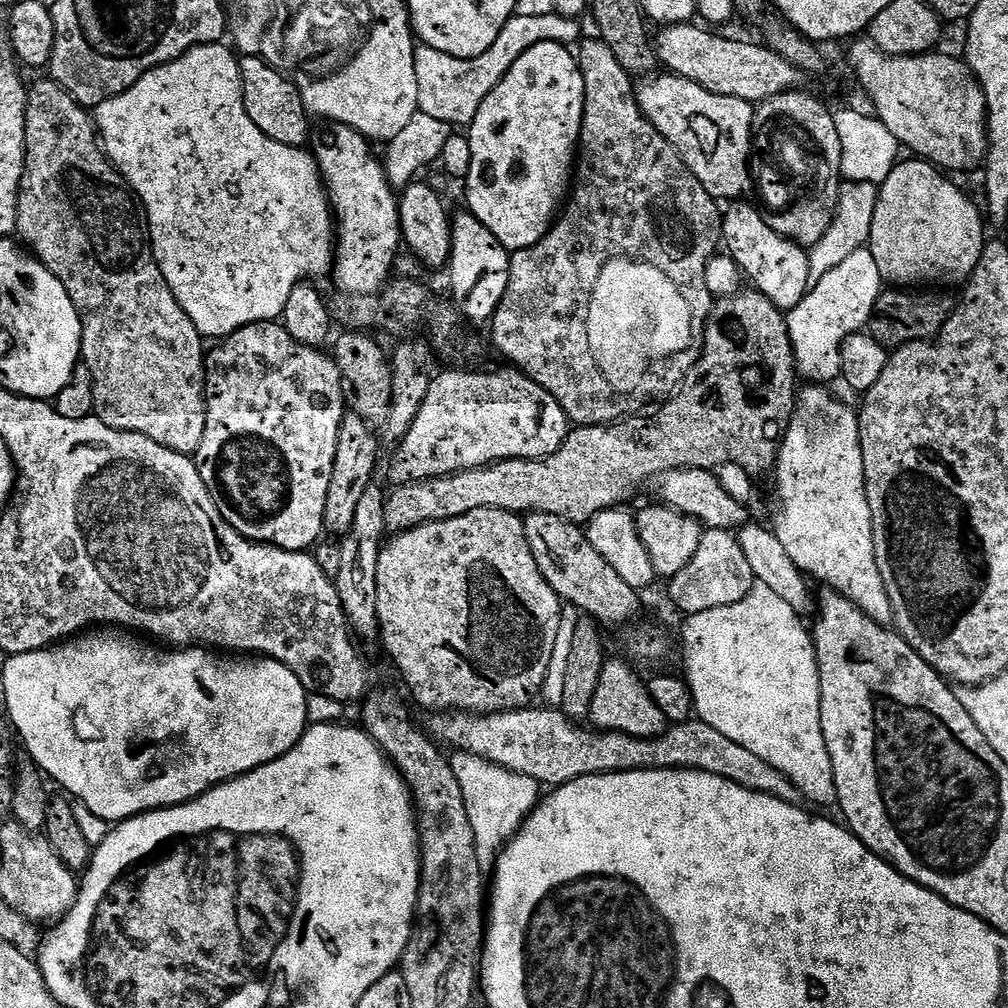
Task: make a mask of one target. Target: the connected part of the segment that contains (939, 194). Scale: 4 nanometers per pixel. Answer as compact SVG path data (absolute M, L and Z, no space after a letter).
M919 158L908 159L912 160L897 163L890 176L879 185L880 197L874 210L870 241L874 262L878 262L878 274L884 279L885 285L900 290L912 290L917 286L940 286L936 284L963 285L978 266L986 243L985 217L982 212L980 217L971 198L958 185L951 184L947 180L949 177L935 164Z

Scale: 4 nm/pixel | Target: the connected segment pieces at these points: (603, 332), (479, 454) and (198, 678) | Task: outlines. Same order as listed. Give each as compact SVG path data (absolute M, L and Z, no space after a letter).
M641 261L630 264L612 264L604 276L600 276L600 284L596 284L596 300L592 300L592 347L595 349L594 362L598 370L610 382L617 394L631 394L640 373L652 360L652 356L664 356L668 352L676 352L676 348L684 348L684 344L693 344L692 315L686 298L674 282L661 271Z
M515 366L497 372L444 372L428 382L418 418L391 449L388 476L393 485L449 476L500 460L544 460L568 437L570 421L538 382Z
M104 626L99 630L88 630L63 642L57 642L37 652L23 652L8 656L4 664L4 704L6 715L15 735L25 744L27 755L32 757L49 781L57 780L69 797L86 805L98 818L109 822L123 822L145 812L158 808L174 808L196 800L203 792L209 792L217 784L227 784L238 776L244 776L264 764L269 764L284 756L303 738L309 727L306 702L309 693L304 691L300 679L282 662L267 658L237 658L232 654L221 654L204 646L184 646L179 650L169 650L155 643L143 644L139 635L128 630L117 630Z

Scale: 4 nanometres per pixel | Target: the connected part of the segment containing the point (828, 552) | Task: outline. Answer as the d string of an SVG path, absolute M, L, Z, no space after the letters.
M804 386L799 389L796 416L798 419L789 424L783 440L780 441L780 452L776 456L774 477L776 476L776 492L780 495L780 505L776 508L776 524L774 531L778 542L782 542L786 554L790 554L790 562L798 566L805 577L821 580L831 591L841 592L848 600L858 605L874 622L885 626L892 624L892 607L886 594L886 586L882 582L882 574L878 570L878 562L874 554L874 538L872 537L872 519L870 518L870 502L866 494L866 478L864 477L864 463L862 462L862 446L860 445L860 417L857 409L847 408L840 400L835 400L824 386Z

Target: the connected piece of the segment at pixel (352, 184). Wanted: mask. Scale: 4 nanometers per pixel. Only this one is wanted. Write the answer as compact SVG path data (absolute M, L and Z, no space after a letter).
M345 124L323 126L321 132L311 133L310 151L324 178L338 233L334 244L337 289L348 294L378 292L393 275L392 252L402 248L398 196L388 183L385 165L376 161L363 134Z

